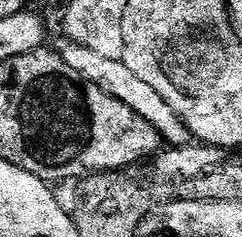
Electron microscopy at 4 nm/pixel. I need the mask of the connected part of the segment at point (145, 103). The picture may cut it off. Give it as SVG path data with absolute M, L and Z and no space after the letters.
M71 39L61 40L57 45L57 51L64 62L73 66L73 70L77 70L77 74L81 74L89 82L101 86L101 90L113 94L113 98L125 102L129 110L141 114L141 118L145 118L145 122L149 122L149 126L153 126L153 130L159 132L160 141L166 142L172 148L180 148L192 143L193 135L186 121L175 113L173 106L169 106L165 98L161 98L161 94L157 94L157 90L153 90L153 86L146 84L142 78L137 78L137 74L133 74L133 70L129 70L129 66L125 66L122 60L101 58L96 52L87 49L84 45L78 45Z

